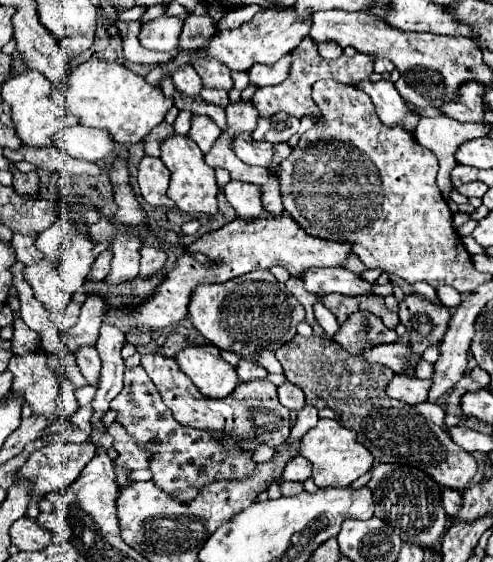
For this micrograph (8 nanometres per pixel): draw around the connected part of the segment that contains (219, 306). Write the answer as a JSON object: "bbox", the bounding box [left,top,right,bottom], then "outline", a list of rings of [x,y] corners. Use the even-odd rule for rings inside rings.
{"bbox":[189,271,305,357],"outline":[[[251,271],[219,285],[199,285],[191,293],[189,321],[203,339],[219,349],[249,357],[257,349],[275,351],[291,341],[295,327],[305,321],[303,305],[269,271]]]}

